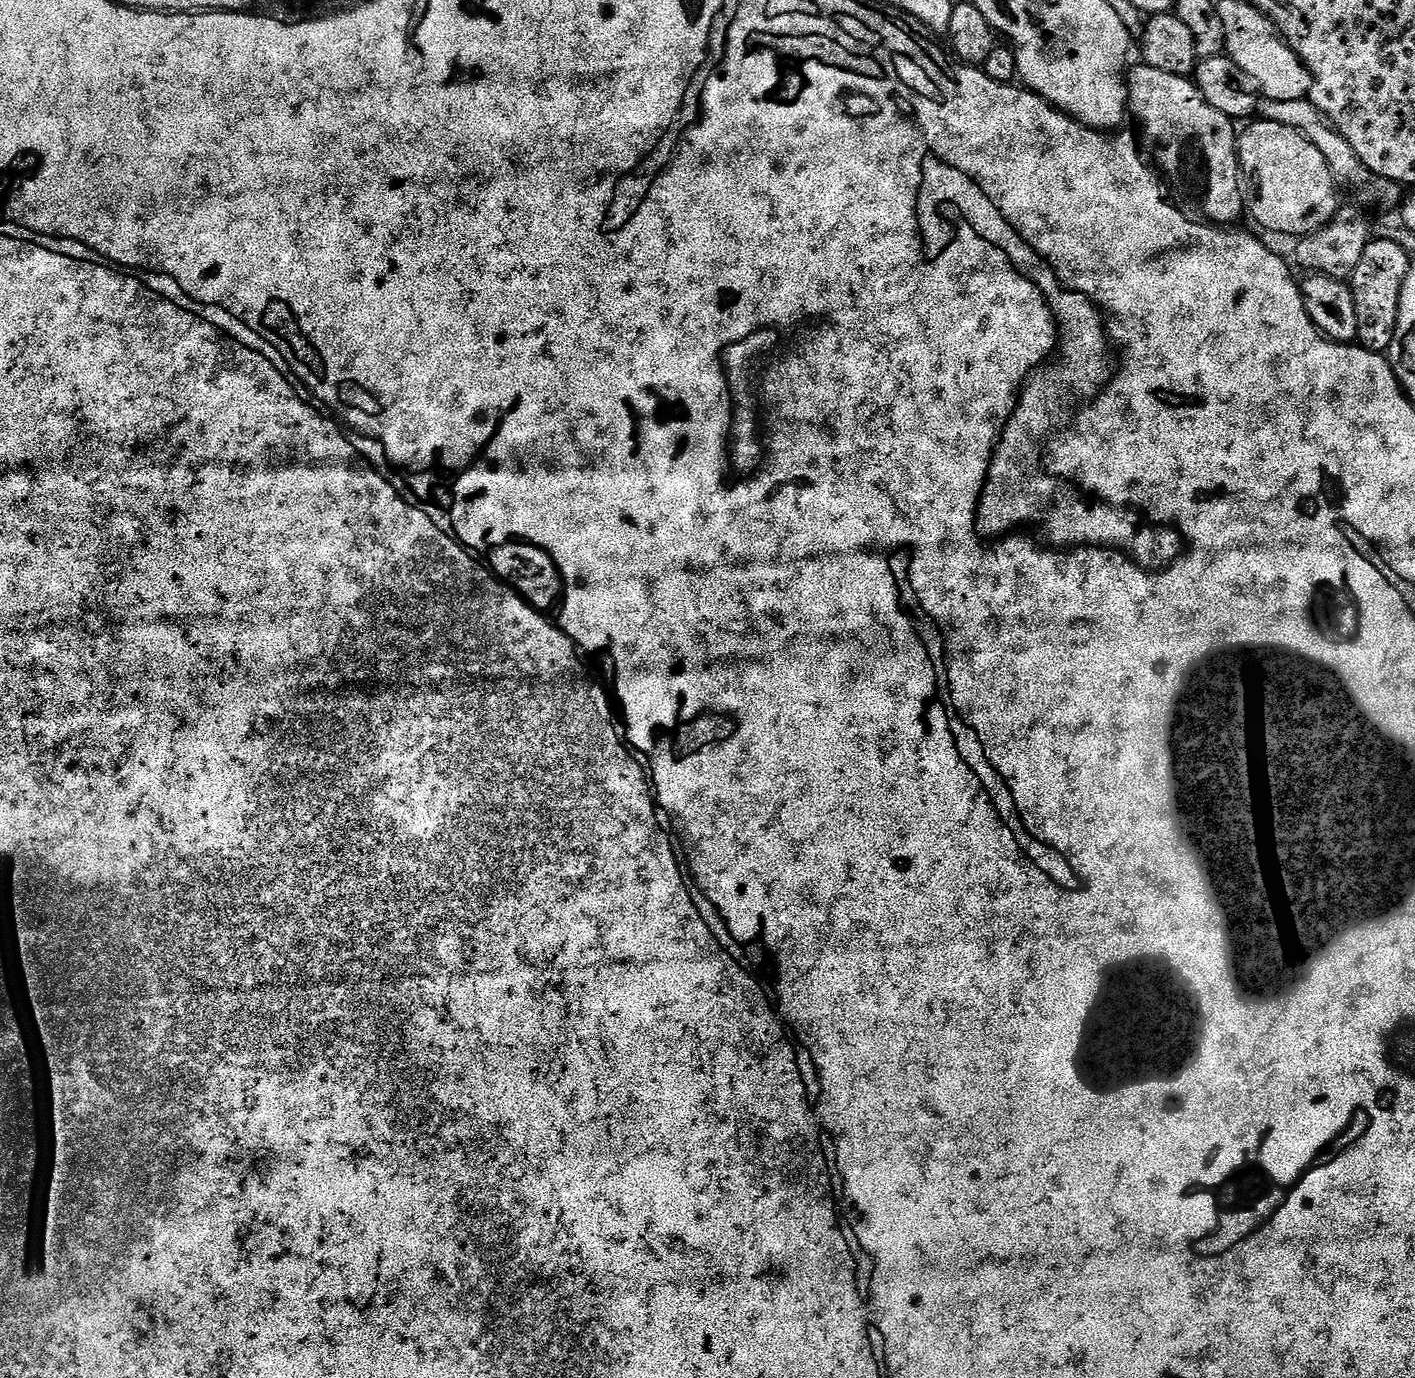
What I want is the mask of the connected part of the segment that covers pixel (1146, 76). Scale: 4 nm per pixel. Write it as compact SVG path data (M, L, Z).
M1143 62L1137 65L1126 76L1128 112L1140 127L1138 136L1143 147L1150 156L1152 151L1155 167L1167 183L1169 180L1200 207L1199 215L1205 221L1216 226L1235 225L1235 220L1246 212L1236 153L1237 125L1231 116L1207 104L1189 77L1166 74L1166 70L1154 70L1154 66Z

